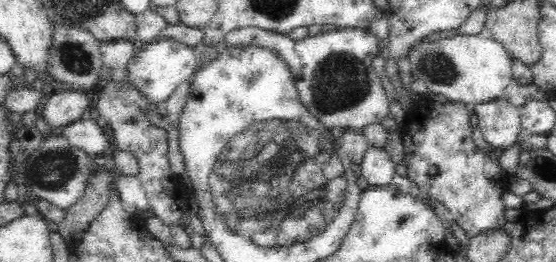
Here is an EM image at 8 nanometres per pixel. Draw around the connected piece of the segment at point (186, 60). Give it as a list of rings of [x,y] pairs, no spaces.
[[[157,36],[145,45],[143,51],[134,53],[128,63],[129,80],[141,94],[147,95],[151,102],[167,101],[180,83],[192,79],[197,65],[193,51],[192,47],[187,47],[184,43]]]

